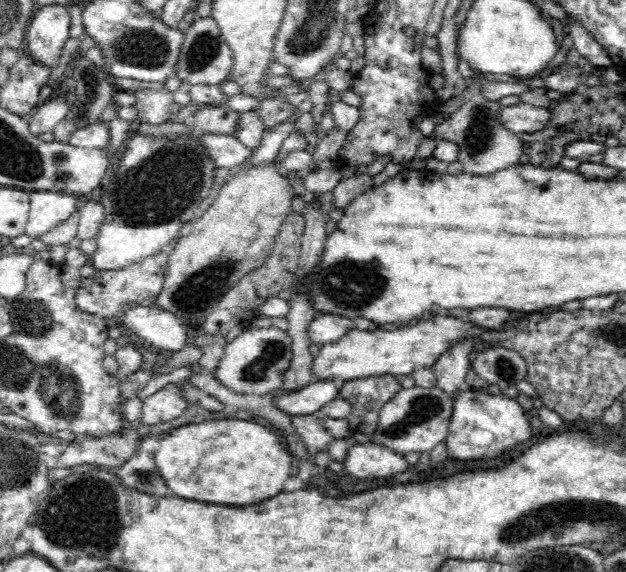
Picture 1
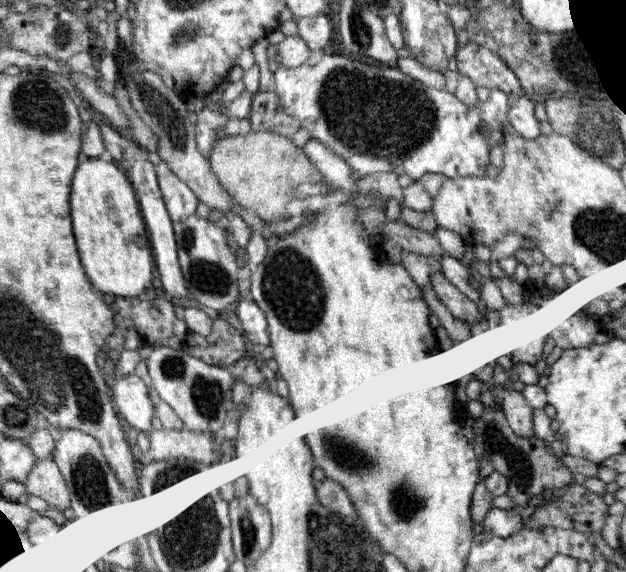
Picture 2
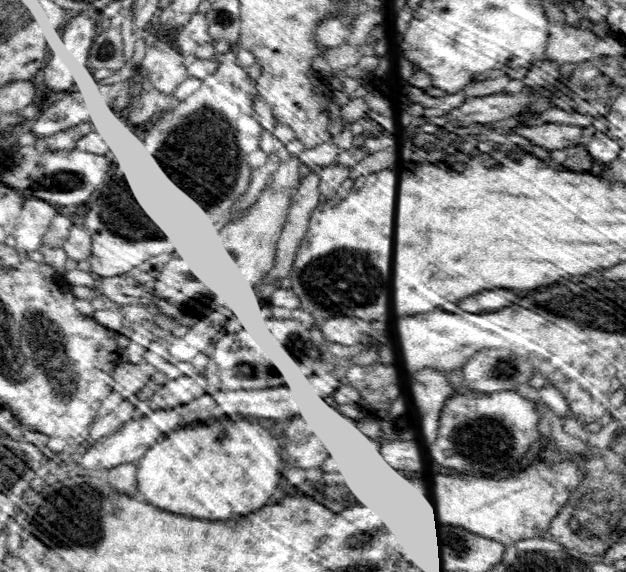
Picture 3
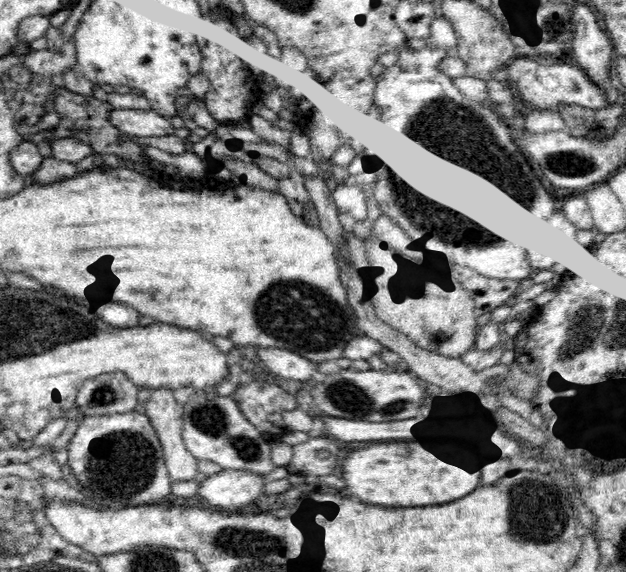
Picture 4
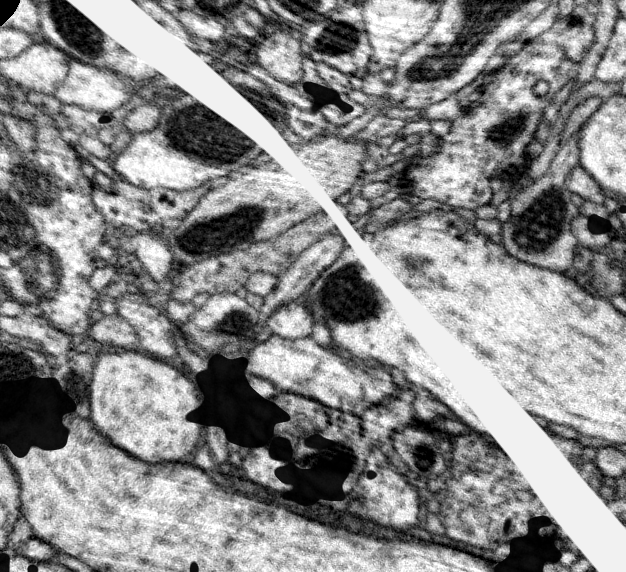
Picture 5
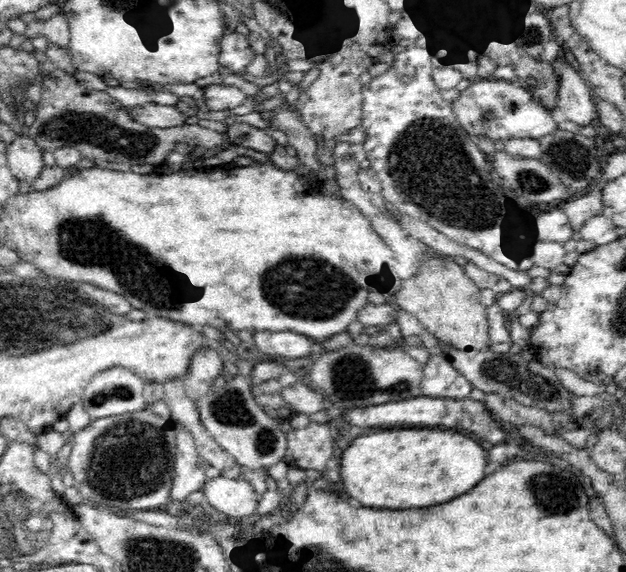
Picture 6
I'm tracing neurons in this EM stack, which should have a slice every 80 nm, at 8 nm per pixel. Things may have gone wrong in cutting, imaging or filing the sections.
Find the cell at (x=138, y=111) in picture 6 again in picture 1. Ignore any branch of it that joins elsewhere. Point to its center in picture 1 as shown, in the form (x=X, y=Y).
(x=520, y=118)

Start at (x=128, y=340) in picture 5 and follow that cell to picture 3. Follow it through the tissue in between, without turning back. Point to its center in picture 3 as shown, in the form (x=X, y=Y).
(x=179, y=391)

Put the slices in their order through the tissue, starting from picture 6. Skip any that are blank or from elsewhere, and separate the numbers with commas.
6, 2, 4, 3, 1, 5

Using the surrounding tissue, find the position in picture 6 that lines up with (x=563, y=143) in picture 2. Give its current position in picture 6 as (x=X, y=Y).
(x=384, y=2)

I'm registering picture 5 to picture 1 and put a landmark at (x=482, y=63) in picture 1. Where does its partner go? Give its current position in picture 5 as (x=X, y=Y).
(x=580, y=152)

